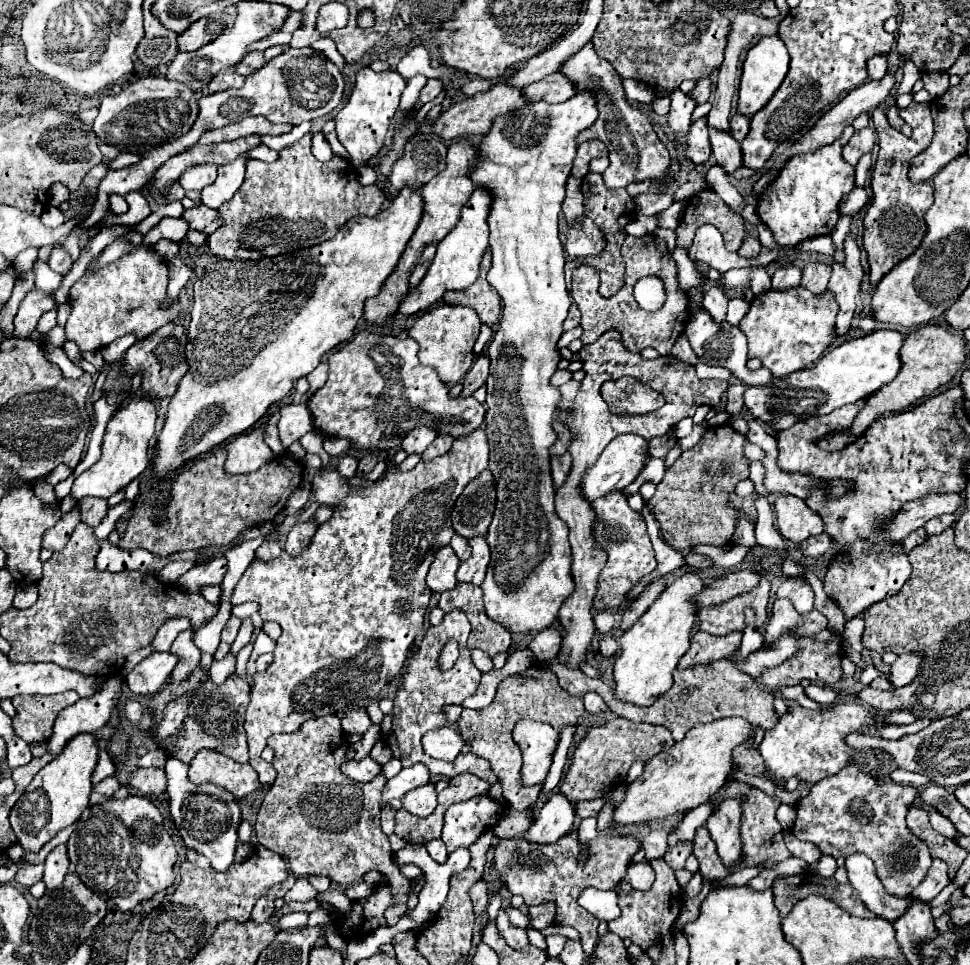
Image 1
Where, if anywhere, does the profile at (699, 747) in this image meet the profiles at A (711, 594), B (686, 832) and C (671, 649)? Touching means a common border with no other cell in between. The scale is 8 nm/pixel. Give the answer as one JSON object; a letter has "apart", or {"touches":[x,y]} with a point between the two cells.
{"A":"apart","B":{"touches":[696,807]},"C":"apart"}

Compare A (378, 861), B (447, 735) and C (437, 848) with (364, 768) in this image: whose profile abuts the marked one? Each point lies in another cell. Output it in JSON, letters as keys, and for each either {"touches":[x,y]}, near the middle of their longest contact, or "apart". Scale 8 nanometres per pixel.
{"A":{"touches":[354,779]},"B":"apart","C":"apart"}

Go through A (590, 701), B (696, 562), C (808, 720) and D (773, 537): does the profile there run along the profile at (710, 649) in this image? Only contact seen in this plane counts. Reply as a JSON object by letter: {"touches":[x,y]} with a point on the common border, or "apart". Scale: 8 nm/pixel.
{"A":"apart","B":"apart","C":"apart","D":"apart"}

